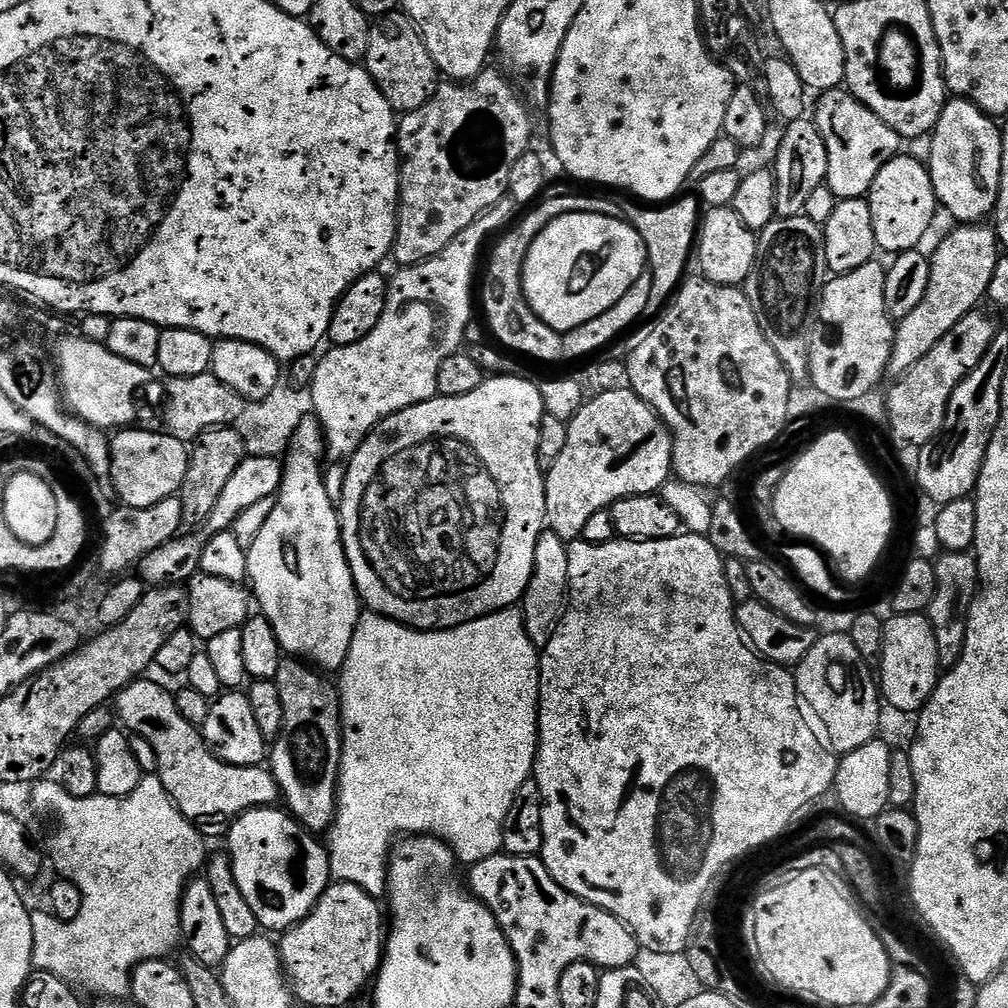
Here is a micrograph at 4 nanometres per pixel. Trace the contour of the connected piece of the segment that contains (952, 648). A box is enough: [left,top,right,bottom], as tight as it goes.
[926,552,980,669]

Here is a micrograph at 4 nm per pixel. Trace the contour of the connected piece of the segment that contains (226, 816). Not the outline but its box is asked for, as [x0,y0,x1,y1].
[114,679,281,822]

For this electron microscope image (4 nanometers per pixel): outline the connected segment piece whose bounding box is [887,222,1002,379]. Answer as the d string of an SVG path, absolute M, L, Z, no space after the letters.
M987 223L960 224L931 253L930 282L926 294L918 306L897 323L895 342L891 350L887 375L896 379L906 372L923 355L930 352L950 330L970 311L985 299L990 286L991 275L1002 252L996 238L995 227Z

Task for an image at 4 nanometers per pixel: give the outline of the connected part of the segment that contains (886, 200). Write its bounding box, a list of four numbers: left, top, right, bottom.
[866,154,938,254]

